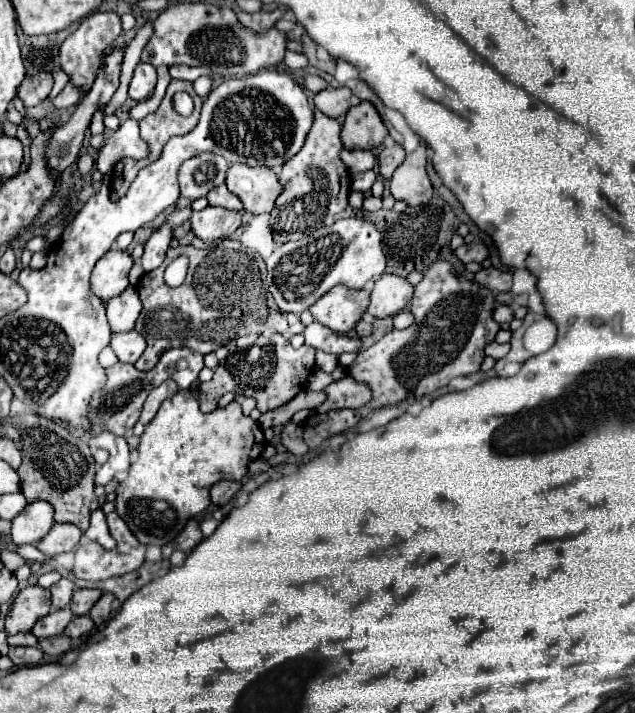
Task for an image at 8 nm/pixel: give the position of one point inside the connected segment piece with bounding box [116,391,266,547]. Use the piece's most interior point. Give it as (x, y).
(182, 453)

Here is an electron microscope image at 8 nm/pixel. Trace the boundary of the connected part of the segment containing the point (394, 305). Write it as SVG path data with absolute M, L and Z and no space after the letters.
M384 273L372 289L372 301L368 311L372 317L394 317L396 313L404 311L412 299L414 287L398 275Z

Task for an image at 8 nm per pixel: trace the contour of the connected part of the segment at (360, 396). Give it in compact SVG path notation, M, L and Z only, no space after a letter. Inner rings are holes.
M350 375L330 383L324 391L326 391L326 401L314 409L316 413L326 413L330 409L344 409L344 407L358 409L370 399L370 389L364 383L350 379Z

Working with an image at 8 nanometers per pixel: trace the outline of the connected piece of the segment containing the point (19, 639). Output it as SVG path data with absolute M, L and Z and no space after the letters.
M20 633L20 635L10 635L6 643L8 645L36 645L38 639L32 633Z

